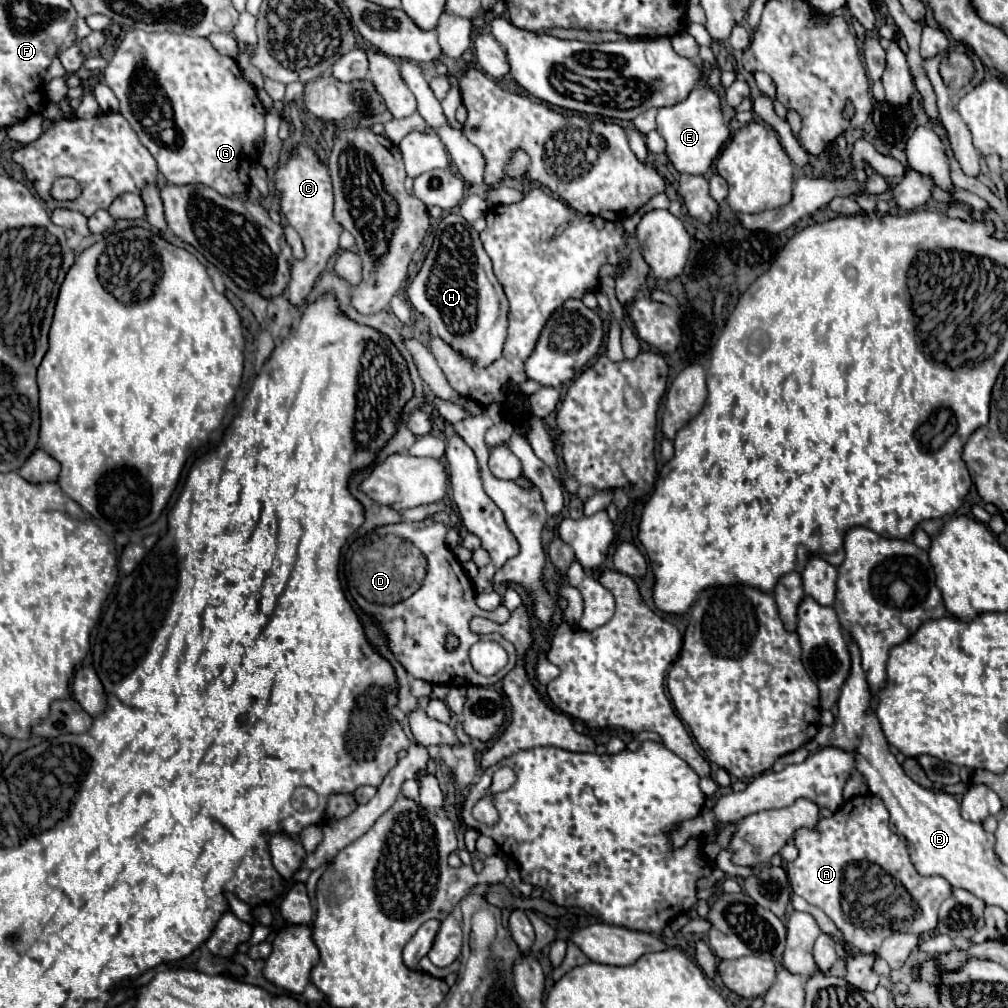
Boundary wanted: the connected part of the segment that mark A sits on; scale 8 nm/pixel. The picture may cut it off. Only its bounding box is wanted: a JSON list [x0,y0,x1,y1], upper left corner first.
[785,794,953,978]

